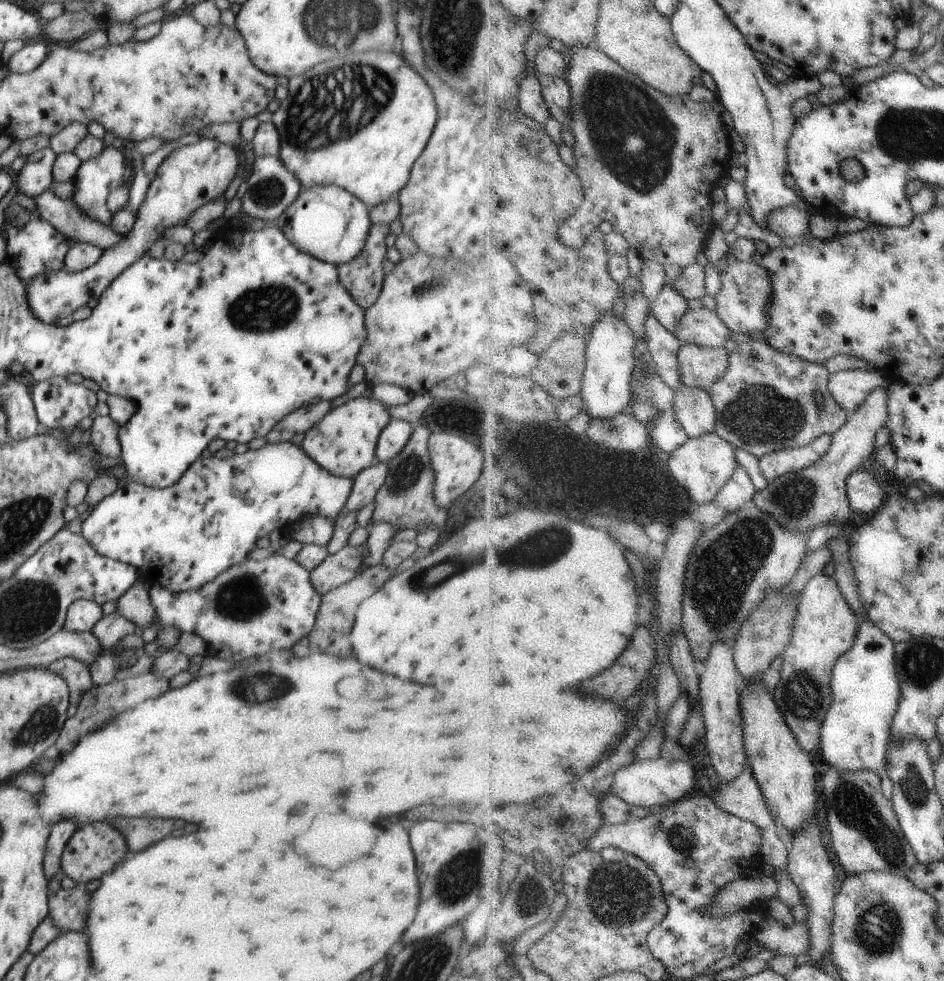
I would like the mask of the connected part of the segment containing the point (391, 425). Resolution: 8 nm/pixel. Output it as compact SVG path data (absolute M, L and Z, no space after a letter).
M390 419L380 433L376 446L376 456L380 461L388 462L393 456L400 454L404 445L412 436L413 426L402 419Z

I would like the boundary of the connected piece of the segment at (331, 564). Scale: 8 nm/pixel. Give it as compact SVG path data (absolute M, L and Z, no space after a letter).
M367 543L362 546L346 544L336 554L328 554L322 564L310 571L310 582L319 595L326 594L366 569L367 567L362 564L366 556Z

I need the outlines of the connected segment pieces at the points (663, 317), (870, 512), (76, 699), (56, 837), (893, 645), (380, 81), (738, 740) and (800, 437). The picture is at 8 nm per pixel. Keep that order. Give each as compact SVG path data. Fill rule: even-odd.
M669 284L662 290L660 296L653 304L655 316L664 324L667 330L678 333L683 319L691 310L690 300L677 292Z
M857 469L848 482L853 510L864 516L874 516L886 502L889 494L874 478L874 474Z
M74 657L58 659L56 662L52 662L48 669L66 681L69 688L69 704L74 706L78 706L82 696L95 685L92 682L89 666Z
M64 818L64 820L56 822L51 827L43 864L44 874L47 880L52 880L56 876L58 868L62 865L61 856L64 852L64 847L78 828L70 818Z
M871 619L860 626L854 648L835 668L834 702L824 723L822 754L832 767L846 772L874 771L884 782L884 794L893 799L894 782L889 776L887 753L893 736L895 718L902 698L900 672L896 662L897 642Z
M362 52L338 60L328 60L291 78L288 88L290 92L272 115L272 122L280 135L278 157L300 180L302 189L334 184L371 208L392 198L408 184L413 164L429 143L438 114L430 88L424 80L420 80L420 74L416 74L414 68L404 62L400 54ZM290 110L300 110L300 116L296 118L300 128L294 128L294 118L290 122ZM306 110L310 110L310 118L304 118Z
M718 642L712 646L710 658L706 660L706 670L701 676L701 702L708 727L707 748L710 762L724 783L732 784L738 780L749 765L748 750L744 732L743 704L740 683L743 679L735 659L737 642Z
M767 340L742 344L731 354L728 374L708 391L718 408L716 432L736 448L746 449L760 458L784 448L808 446L824 434L835 436L851 418L830 391L831 376L830 370L825 365L812 363L799 355L780 351ZM818 392L825 398L825 402L820 406L816 400Z

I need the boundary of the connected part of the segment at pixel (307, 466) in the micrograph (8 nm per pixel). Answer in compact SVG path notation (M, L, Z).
M291 441L282 443L267 443L264 447L251 450L248 449L242 454L235 454L230 458L217 458L210 456L201 456L197 458L190 468L184 472L182 478L172 484L170 487L164 487L163 489L150 488L144 486L144 484L138 484L133 480L128 480L124 488L118 488L114 494L106 496L104 500L100 500L93 508L91 514L84 520L81 527L80 534L84 540L87 540L98 554L106 556L114 560L120 560L122 562L132 564L136 567L138 573L143 575L146 579L154 580L160 586L164 586L166 590L174 592L174 594L180 594L180 592L188 592L188 590L196 590L202 588L204 584L212 582L216 576L220 576L224 570L232 568L234 564L240 564L240 562L246 562L250 552L256 549L256 542L260 538L269 537L275 529L282 529L284 526L290 526L294 522L298 522L302 516L310 514L310 516L322 516L322 518L335 518L342 512L344 504L352 492L353 479L342 478L342 476L334 476L330 472L326 472L320 464L316 464L302 448L294 445Z

